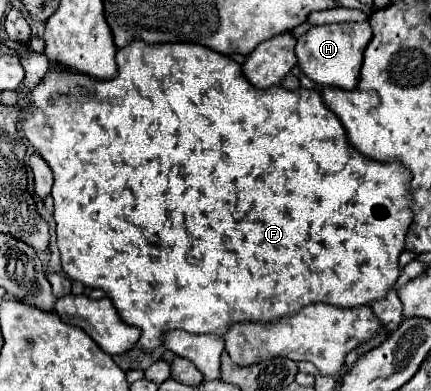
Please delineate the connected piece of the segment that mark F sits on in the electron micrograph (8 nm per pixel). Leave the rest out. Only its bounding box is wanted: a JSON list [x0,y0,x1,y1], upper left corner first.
[21,40,413,350]

